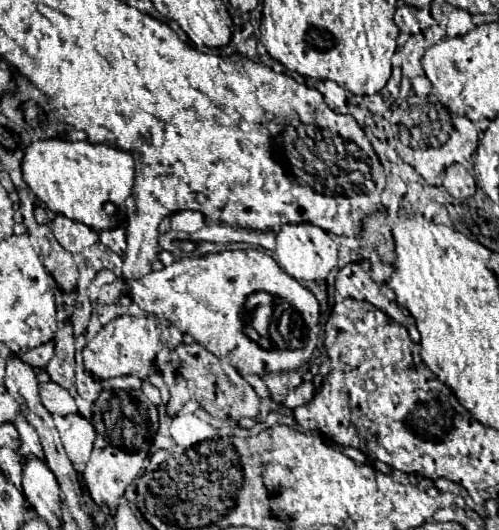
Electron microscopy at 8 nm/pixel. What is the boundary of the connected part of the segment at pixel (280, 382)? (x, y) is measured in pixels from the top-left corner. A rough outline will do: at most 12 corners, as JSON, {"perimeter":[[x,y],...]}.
{"perimeter":[[296,371],[268,373],[270,393],[286,395],[302,379]]}

